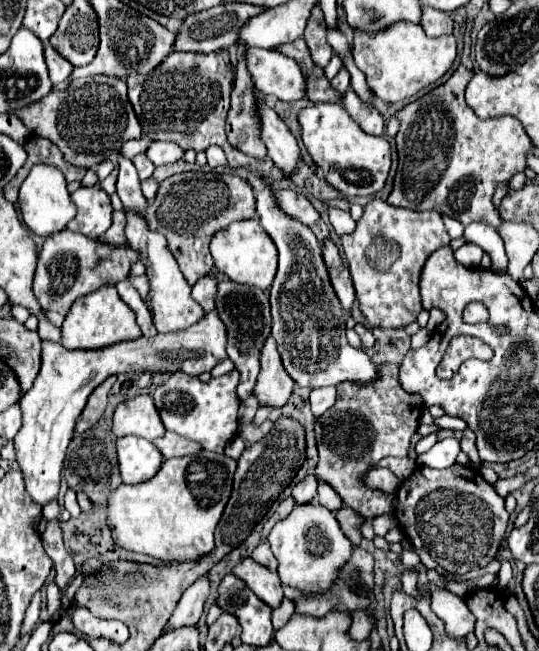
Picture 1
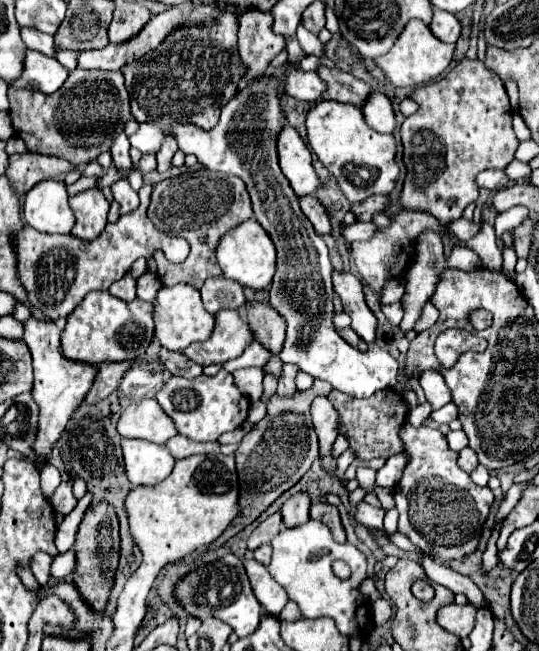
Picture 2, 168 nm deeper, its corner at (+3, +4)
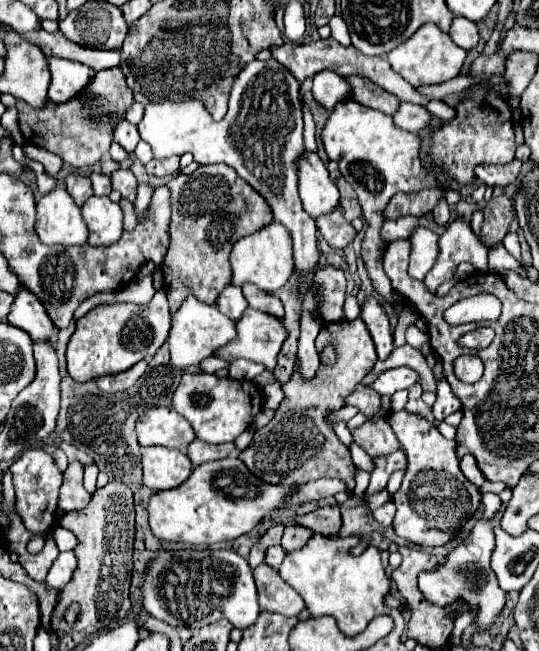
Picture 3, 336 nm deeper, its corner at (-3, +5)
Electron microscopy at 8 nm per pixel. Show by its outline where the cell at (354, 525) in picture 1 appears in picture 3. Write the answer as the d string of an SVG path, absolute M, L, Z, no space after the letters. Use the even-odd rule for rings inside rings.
M319 507L307 515L295 517L295 523L305 525L315 533L337 537L341 529L341 513L339 513L339 507Z

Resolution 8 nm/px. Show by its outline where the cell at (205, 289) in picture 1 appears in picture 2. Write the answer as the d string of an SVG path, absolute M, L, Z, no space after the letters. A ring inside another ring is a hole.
M225 276L209 278L201 288L201 298L209 314L217 314L223 308L239 308L245 304L243 286Z

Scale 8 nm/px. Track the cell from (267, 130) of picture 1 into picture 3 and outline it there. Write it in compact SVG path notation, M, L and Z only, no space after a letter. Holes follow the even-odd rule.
M305 151L295 161L299 175L299 197L313 219L331 211L339 203L339 191L329 179L329 171L317 153Z

